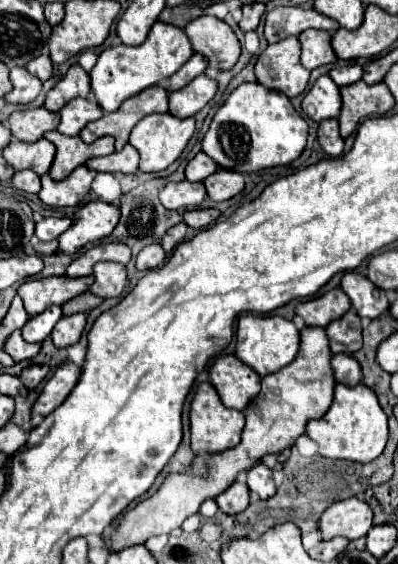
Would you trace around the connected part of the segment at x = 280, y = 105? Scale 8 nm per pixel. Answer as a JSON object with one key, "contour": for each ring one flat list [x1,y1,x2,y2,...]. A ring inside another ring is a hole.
{"contour":[[242,83,212,117,210,129,202,139,202,151,222,169,254,173,292,163,302,155,306,139,308,123,286,95,266,89,260,83]]}

